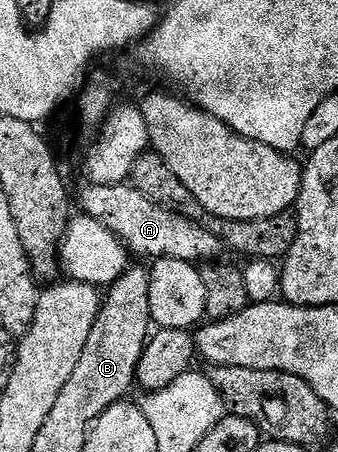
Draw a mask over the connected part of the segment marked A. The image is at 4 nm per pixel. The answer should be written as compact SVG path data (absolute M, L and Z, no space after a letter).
M128 183L85 186L81 192L80 211L103 222L103 226L116 234L134 257L153 256L154 261L182 260L193 264L216 261L220 257L217 255L223 252L220 238L211 234L204 223L183 218L183 214L151 202L151 198L139 194L139 190Z

